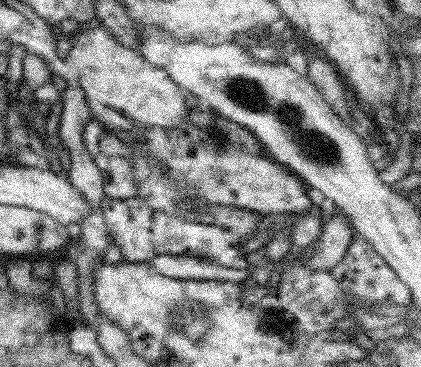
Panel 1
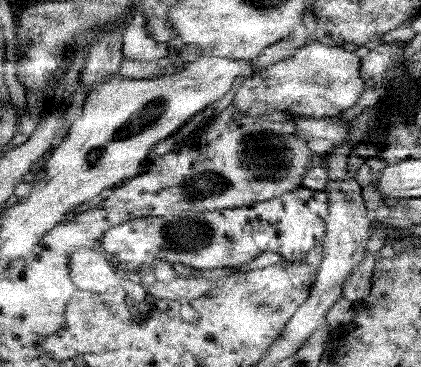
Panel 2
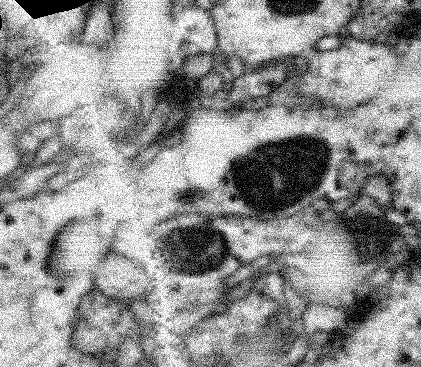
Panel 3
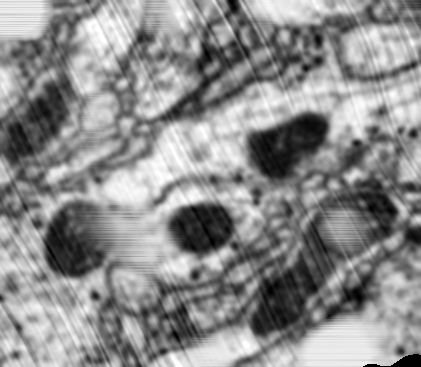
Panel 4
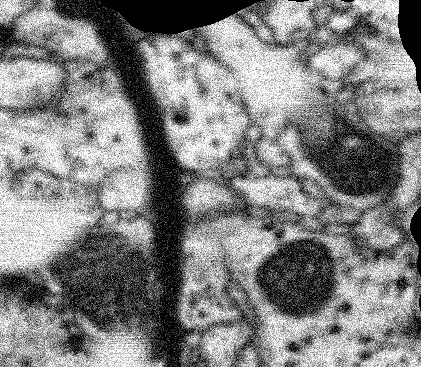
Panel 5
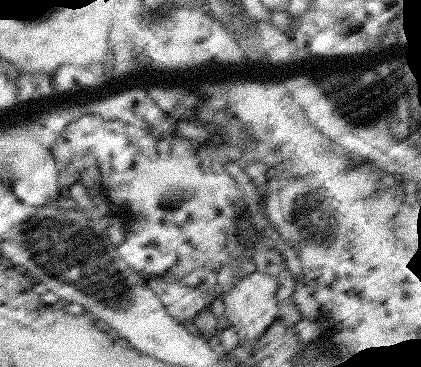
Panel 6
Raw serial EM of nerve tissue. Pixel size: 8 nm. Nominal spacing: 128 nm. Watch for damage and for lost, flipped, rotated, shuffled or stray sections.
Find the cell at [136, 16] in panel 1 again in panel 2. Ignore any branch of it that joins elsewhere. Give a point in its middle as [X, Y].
[237, 22]

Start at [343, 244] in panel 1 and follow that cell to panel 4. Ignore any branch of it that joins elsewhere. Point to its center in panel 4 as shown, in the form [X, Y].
[131, 291]

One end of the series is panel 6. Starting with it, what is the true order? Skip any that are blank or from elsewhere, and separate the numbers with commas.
6, 5, 4, 3, 2, 1

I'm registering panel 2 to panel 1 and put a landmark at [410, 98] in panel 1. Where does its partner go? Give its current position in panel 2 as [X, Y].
[4, 106]

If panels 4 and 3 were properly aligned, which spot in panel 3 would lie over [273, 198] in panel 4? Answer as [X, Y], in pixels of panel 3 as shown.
[265, 225]

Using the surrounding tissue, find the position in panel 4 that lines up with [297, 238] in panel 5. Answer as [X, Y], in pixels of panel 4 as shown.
[85, 198]

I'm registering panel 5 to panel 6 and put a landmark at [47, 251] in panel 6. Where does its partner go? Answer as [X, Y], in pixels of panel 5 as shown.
[88, 279]

